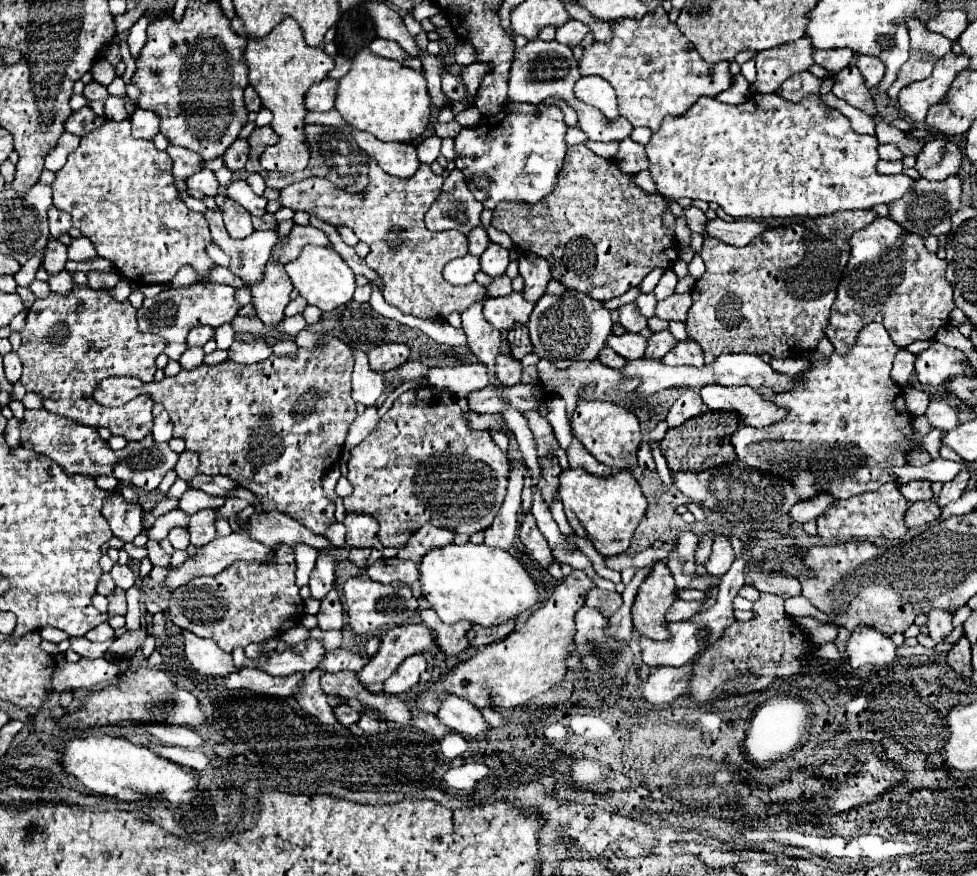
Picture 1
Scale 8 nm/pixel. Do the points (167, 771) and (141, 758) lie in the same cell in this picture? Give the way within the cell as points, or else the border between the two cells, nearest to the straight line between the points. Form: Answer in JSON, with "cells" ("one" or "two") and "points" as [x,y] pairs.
{"cells":"one","points":[[147,775]]}

